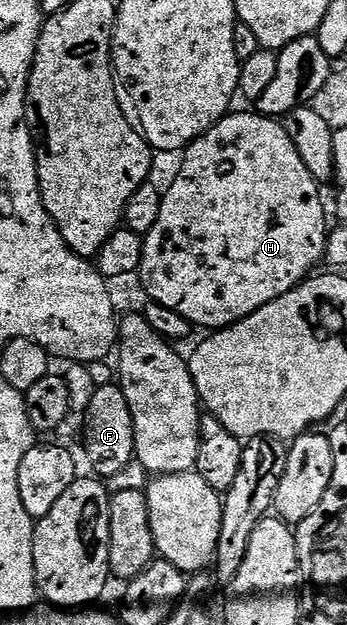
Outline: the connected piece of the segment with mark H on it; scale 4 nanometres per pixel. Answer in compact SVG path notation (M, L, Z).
M259 112L236 113L225 114L222 121L215 122L201 138L194 139L183 151L184 159L180 162L180 171L177 172L176 179L169 184L168 190L166 186L163 191L162 212L158 212L158 221L154 223L154 228L150 228L148 234L143 235L142 264L138 271L144 285L145 295L151 301L173 309L178 316L184 317L193 327L205 326L205 331L208 332L222 330L235 322L241 322L246 316L258 312L258 308L278 300L283 294L290 292L298 283L309 277L317 269L315 266L325 257L330 233L328 218L324 215L324 202L320 199L321 183L317 182L314 176L310 176L310 168L302 164L302 156L298 148L294 148L294 140L290 140L283 121Z

